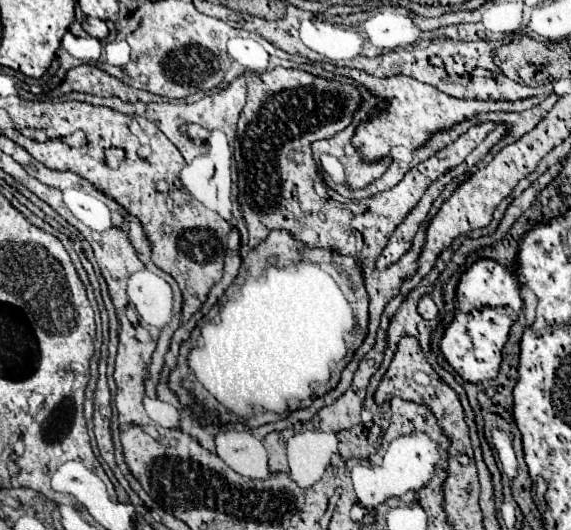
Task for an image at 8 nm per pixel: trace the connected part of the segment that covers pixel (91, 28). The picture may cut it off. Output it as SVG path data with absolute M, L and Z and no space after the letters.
M85 18L85 20L83 20L82 27L89 36L93 36L93 38L97 38L97 40L103 40L105 36L109 35L106 22L99 20L99 18Z

